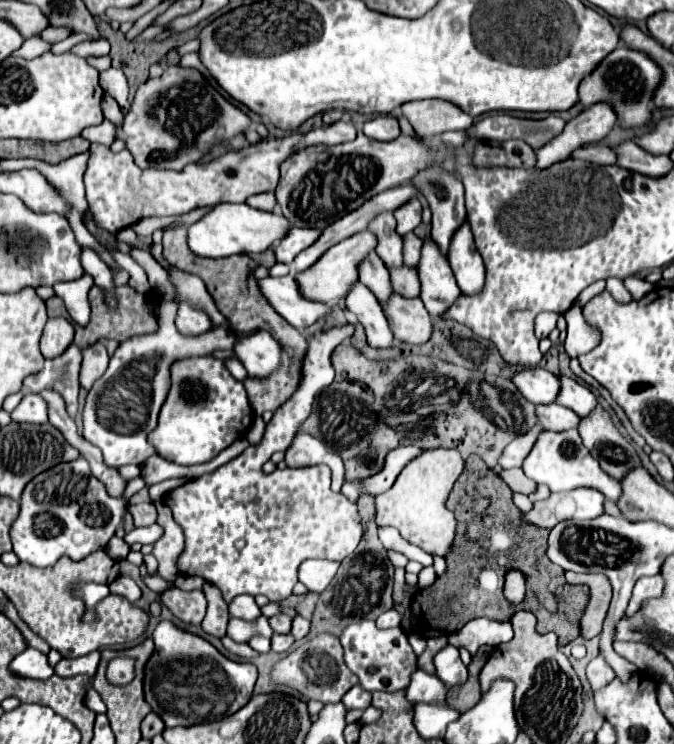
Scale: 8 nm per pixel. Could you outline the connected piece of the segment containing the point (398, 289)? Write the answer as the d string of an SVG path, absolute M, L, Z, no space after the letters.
M398 266L398 268L388 268L390 272L390 284L396 294L404 298L416 298L418 296L418 274L410 266Z

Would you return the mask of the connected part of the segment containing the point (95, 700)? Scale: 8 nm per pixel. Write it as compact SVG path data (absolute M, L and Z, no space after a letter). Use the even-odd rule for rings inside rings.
M90 688L90 690L88 690L88 694L86 694L86 706L88 706L90 710L94 710L94 712L100 712L100 714L104 714L104 712L106 712L104 702L102 702L100 694L98 694L94 688Z

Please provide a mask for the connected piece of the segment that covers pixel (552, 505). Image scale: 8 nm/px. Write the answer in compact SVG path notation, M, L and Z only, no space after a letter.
M574 488L570 492L556 492L550 498L534 502L532 510L522 512L522 520L532 526L550 528L562 520L596 518L604 512L602 494L594 488Z

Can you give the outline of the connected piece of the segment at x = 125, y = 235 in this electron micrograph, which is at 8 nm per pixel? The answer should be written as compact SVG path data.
M128 227L128 229L124 228L120 230L120 232L116 234L116 238L117 240L127 243L130 246L138 246L138 248L142 248L143 250L150 252L149 244L143 244L130 227Z

